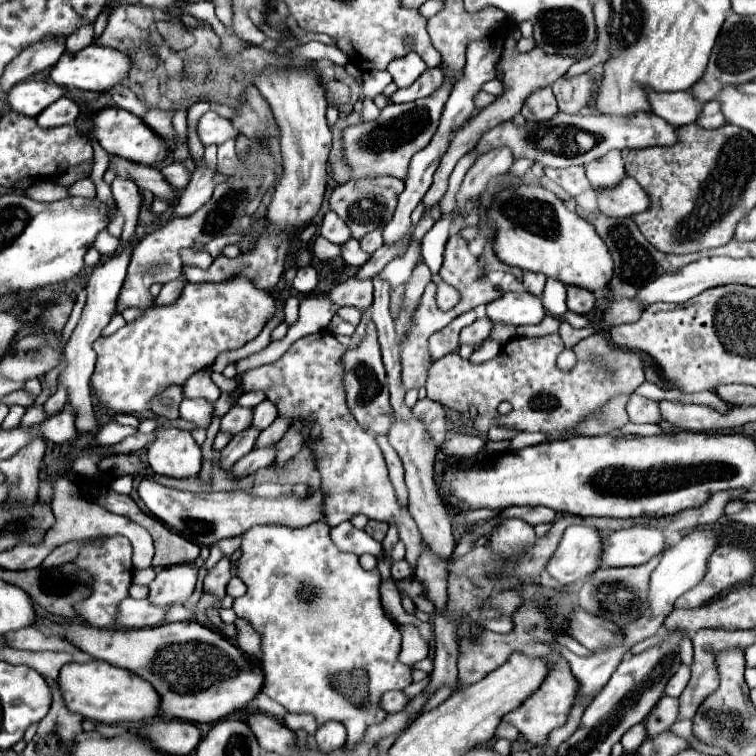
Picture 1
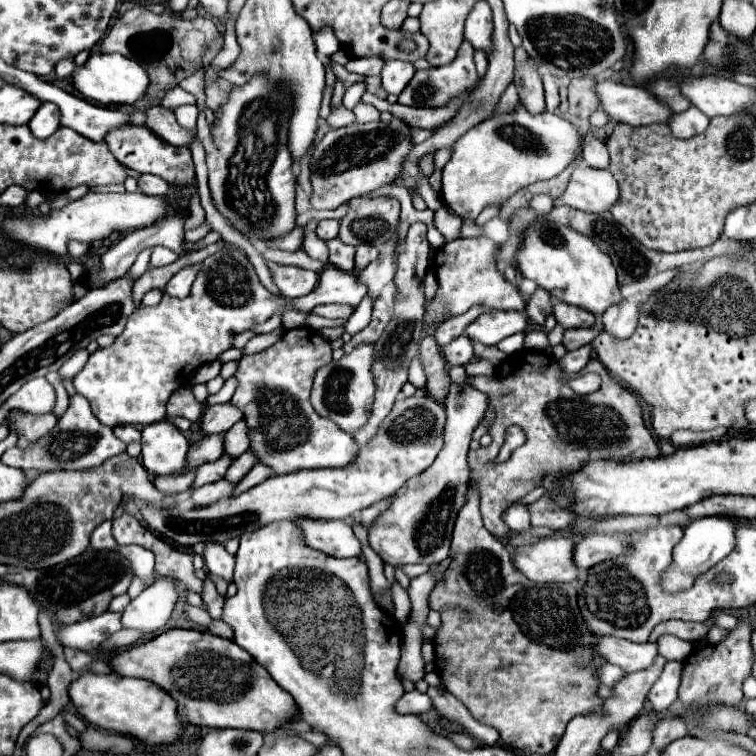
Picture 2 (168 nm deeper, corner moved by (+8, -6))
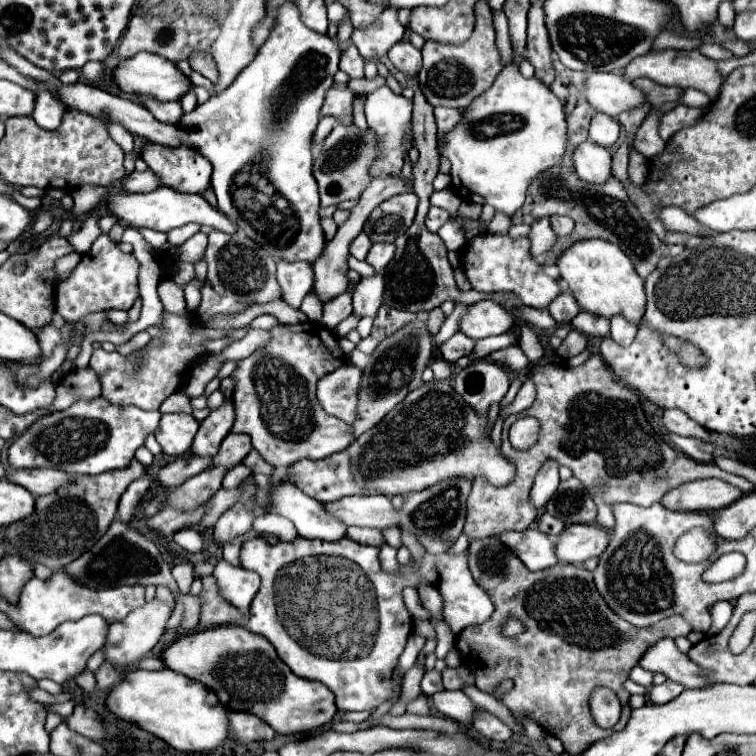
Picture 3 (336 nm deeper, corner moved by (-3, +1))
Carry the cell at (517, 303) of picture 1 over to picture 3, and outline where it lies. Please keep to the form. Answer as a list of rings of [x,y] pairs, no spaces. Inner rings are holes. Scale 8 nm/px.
[[[482,300],[478,304],[472,304],[466,316],[460,320],[460,330],[474,340],[504,334],[514,326],[516,318],[494,300]]]

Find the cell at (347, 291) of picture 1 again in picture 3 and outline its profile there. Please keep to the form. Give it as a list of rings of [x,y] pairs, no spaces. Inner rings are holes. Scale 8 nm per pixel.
[[[344,292],[328,302],[324,302],[324,316],[322,324],[328,326],[328,330],[334,330],[344,318],[352,314],[352,294]]]

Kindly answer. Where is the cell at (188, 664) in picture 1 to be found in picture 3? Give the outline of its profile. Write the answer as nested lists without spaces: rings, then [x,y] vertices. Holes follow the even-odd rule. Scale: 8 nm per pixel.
[[[214,626],[180,636],[162,650],[160,660],[166,668],[202,682],[228,710],[250,712],[268,722],[278,734],[320,728],[338,712],[332,694],[320,682],[308,682],[292,674],[266,638],[242,626]]]

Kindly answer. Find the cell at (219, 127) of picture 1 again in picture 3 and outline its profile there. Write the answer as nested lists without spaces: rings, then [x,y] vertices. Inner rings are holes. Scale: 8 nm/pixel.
[[[142,98],[142,104],[164,124],[176,124],[182,118],[182,106],[178,100],[156,100],[156,98]]]

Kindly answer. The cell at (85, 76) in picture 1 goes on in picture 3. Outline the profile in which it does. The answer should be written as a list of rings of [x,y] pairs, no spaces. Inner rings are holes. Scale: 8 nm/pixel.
[[[138,52],[132,58],[124,60],[122,64],[118,64],[118,68],[114,70],[112,76],[114,76],[114,82],[118,84],[118,88],[124,94],[138,96],[138,98],[152,96],[152,98],[158,98],[158,100],[178,100],[190,88],[188,78],[176,68],[176,64],[168,62],[162,56],[150,54],[150,52]]]

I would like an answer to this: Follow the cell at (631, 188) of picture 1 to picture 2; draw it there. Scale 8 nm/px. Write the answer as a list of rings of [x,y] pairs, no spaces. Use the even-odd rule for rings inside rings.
[[[577,165],[563,197],[555,199],[557,205],[569,205],[589,213],[601,213],[611,209],[619,197],[617,181],[607,169],[589,169],[587,165]]]

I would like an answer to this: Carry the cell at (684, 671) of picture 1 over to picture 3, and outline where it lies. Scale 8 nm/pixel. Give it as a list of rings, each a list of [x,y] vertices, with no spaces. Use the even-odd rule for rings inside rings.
[[[666,680],[666,682],[660,684],[660,686],[652,686],[652,690],[650,690],[650,700],[652,700],[654,704],[666,704],[666,702],[674,700],[682,690],[684,690],[684,686],[682,686],[680,682]]]

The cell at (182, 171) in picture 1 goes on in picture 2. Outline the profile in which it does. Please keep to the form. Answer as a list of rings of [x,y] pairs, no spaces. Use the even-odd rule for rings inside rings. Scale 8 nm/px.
[[[141,175],[139,177],[139,191],[145,195],[165,195],[169,185],[157,175]]]

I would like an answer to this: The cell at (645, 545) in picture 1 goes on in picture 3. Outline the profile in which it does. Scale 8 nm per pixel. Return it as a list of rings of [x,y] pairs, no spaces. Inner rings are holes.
[[[576,524],[568,526],[556,544],[556,556],[560,562],[582,564],[590,558],[596,558],[608,546],[610,534],[598,524]]]

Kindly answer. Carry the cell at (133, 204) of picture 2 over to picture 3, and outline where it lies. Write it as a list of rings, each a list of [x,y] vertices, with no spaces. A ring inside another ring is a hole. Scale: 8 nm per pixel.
[[[160,186],[154,192],[148,194],[140,194],[140,192],[116,192],[112,196],[108,196],[106,200],[106,208],[120,220],[124,222],[124,226],[132,226],[132,228],[152,228],[158,232],[168,232],[172,228],[184,226],[188,222],[198,222],[198,224],[206,224],[212,226],[220,232],[224,230],[236,230],[236,226],[218,210],[214,210],[200,194],[184,194],[178,192],[170,186]]]

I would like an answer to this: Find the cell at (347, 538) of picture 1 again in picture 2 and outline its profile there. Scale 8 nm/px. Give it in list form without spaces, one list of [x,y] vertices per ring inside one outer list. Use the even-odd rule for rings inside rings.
[[[297,517],[301,539],[311,549],[323,551],[331,557],[359,557],[361,543],[345,521],[315,521],[313,517]]]

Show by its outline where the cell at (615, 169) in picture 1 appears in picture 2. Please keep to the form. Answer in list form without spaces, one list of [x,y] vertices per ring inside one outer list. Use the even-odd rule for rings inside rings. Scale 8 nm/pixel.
[[[591,135],[585,145],[583,145],[583,161],[589,165],[589,167],[595,167],[595,169],[605,169],[609,167],[609,153],[607,153],[607,147],[605,147],[605,141],[597,135]]]

